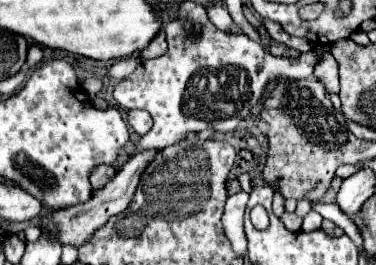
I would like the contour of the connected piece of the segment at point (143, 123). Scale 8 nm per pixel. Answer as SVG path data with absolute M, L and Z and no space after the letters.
M130 110L128 112L128 124L134 128L138 136L144 136L152 128L152 118L144 110Z

